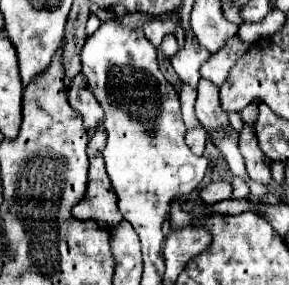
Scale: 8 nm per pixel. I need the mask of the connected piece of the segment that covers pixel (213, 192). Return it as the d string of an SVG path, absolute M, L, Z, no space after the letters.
M212 181L200 189L200 199L204 201L206 207L230 197L232 197L232 185L228 181Z

